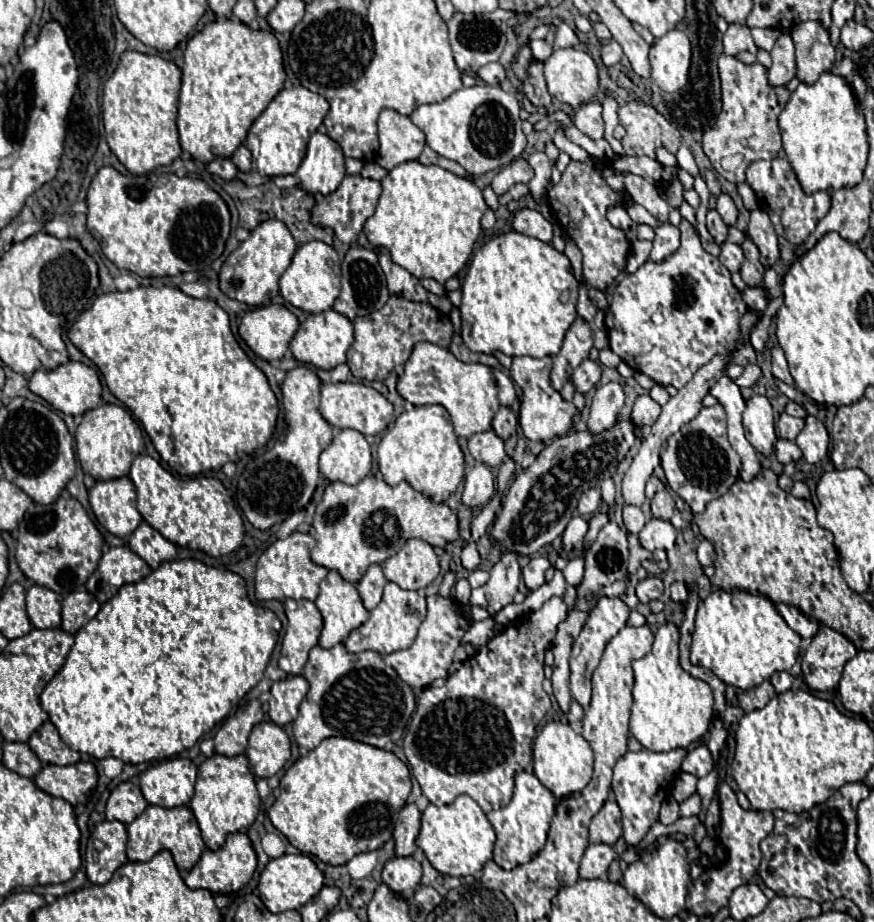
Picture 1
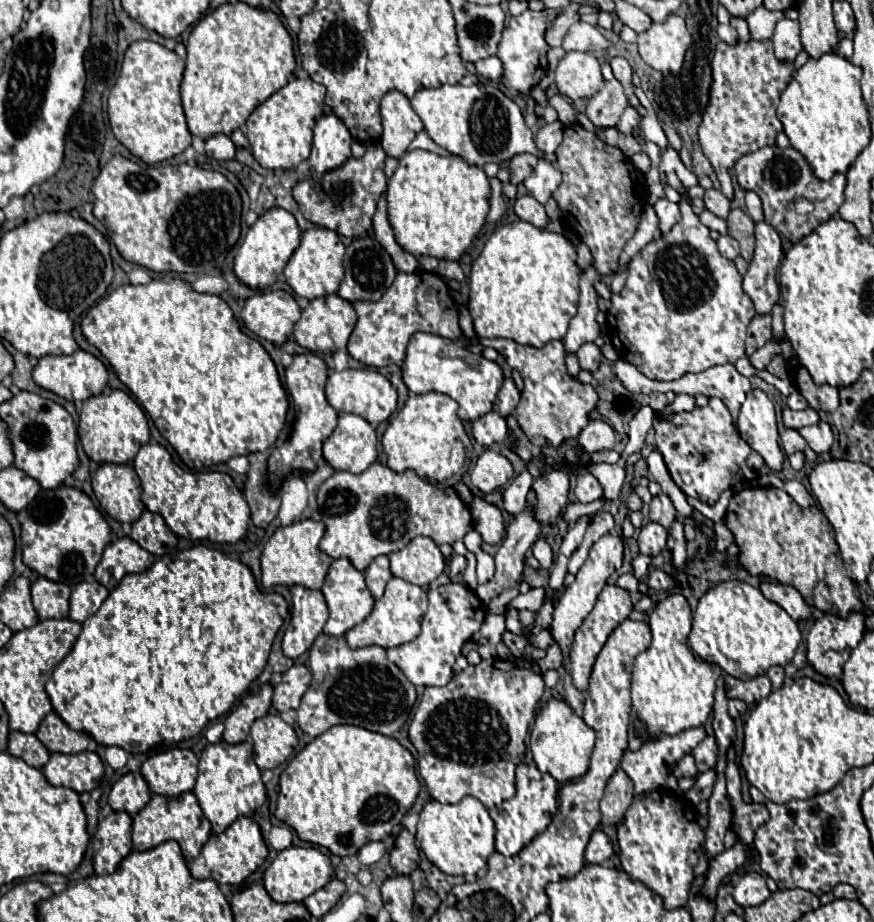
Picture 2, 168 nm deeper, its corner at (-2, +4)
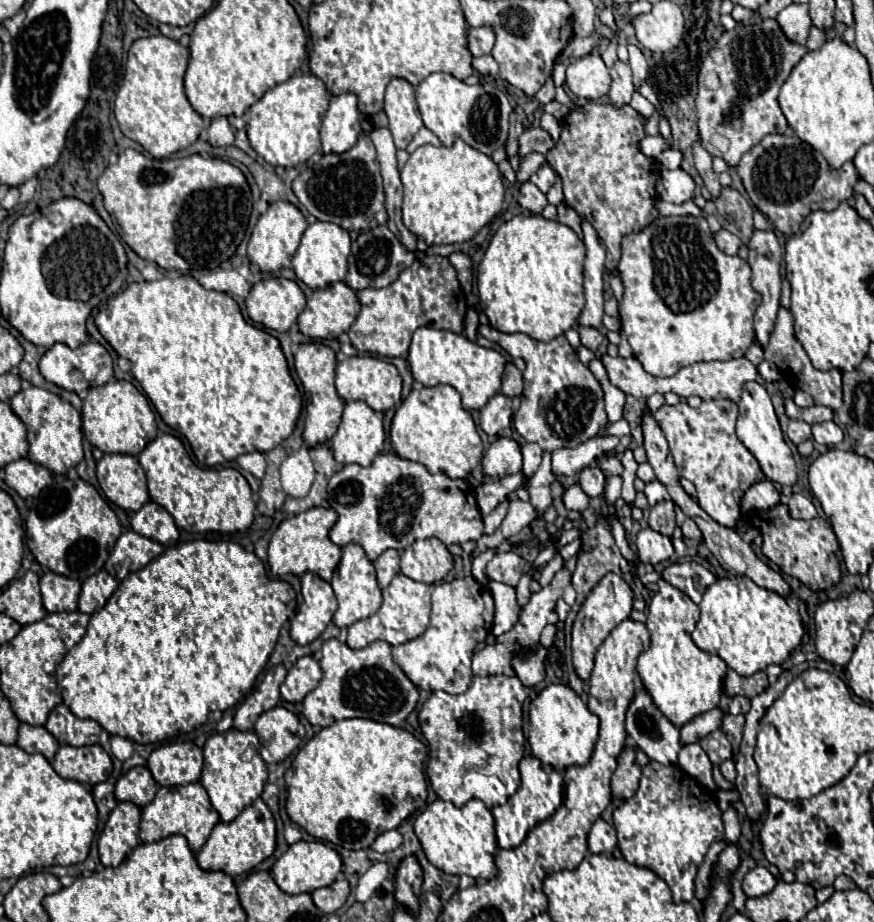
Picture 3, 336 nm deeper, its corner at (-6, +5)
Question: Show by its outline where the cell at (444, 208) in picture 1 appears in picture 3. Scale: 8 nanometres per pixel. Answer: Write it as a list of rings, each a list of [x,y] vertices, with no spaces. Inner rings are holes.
[[[457,140],[453,146],[419,146],[401,170],[403,224],[427,246],[471,240],[503,206],[503,180],[497,164]]]

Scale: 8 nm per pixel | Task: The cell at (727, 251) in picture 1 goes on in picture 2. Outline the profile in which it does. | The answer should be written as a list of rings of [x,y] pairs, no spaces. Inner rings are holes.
[[[721,235],[717,239],[717,247],[719,247],[719,253],[725,259],[735,259],[739,255],[739,243],[733,237],[729,237],[729,235]]]

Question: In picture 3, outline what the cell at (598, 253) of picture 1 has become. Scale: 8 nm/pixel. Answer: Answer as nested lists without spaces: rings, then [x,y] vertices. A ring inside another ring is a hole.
[[[587,102],[581,106],[579,112],[575,110],[569,112],[569,116],[563,122],[561,138],[555,150],[547,154],[549,166],[561,176],[565,204],[571,206],[583,220],[591,222],[603,246],[607,248],[607,260],[605,260],[607,270],[615,270],[621,260],[621,240],[627,234],[641,232],[647,224],[651,224],[657,218],[655,182],[659,178],[659,166],[655,164],[655,160],[645,158],[639,150],[639,142],[641,138],[645,138],[643,124],[645,120],[631,106],[623,106],[623,110],[615,110],[615,106],[611,104]]]

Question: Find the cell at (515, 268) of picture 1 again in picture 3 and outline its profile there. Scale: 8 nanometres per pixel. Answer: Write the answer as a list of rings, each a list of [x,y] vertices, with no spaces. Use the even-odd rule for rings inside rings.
[[[533,214],[515,216],[499,226],[477,268],[477,290],[479,290],[481,310],[489,318],[489,324],[499,332],[507,334],[521,332],[531,336],[533,340],[549,342],[565,334],[575,324],[579,312],[583,310],[585,304],[583,262],[585,262],[585,244],[583,240],[577,238],[577,234],[569,226]]]

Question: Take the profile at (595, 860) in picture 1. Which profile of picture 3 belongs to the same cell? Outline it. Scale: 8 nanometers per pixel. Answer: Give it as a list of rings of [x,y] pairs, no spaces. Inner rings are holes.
[[[597,820],[591,826],[591,832],[587,836],[587,844],[589,844],[589,852],[591,854],[601,854],[601,852],[611,852],[617,846],[617,836],[615,836],[615,828],[611,824],[607,824],[605,820]]]

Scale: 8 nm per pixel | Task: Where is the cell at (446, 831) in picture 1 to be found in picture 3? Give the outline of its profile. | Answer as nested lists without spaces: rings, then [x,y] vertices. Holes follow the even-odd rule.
[[[473,798],[461,808],[445,800],[435,800],[417,816],[415,834],[429,862],[447,874],[457,874],[457,876],[467,874],[473,878],[477,876],[493,878],[497,874],[497,868],[493,862],[493,856],[497,850],[495,820],[491,810],[481,800]]]

